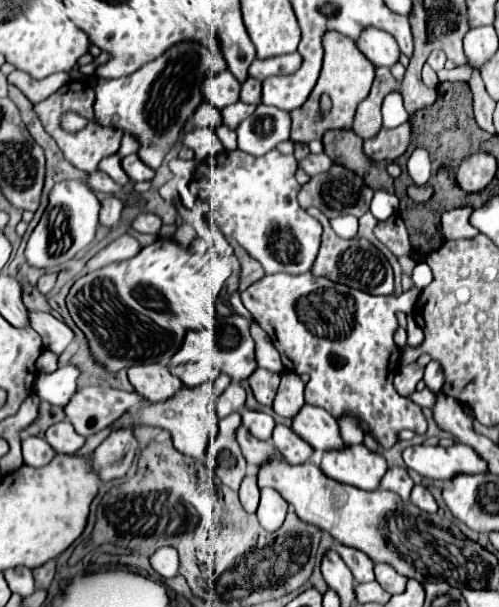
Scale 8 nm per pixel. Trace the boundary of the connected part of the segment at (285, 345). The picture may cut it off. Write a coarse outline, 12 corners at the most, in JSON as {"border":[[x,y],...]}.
{"border":[[263,276],[241,300],[305,402],[389,450],[427,432],[393,386],[396,313],[323,276]]}

